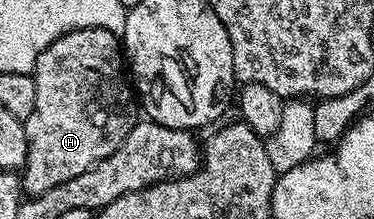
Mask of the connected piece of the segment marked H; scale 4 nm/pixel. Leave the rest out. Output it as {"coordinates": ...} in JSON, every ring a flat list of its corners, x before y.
{"coordinates":[[103,28,74,29,56,38,37,57,32,76,35,80,35,108,31,116,24,119,27,160,20,175,24,193,29,196,47,192,47,188,55,188,55,184,63,184,71,180,71,176,79,176,79,172,89,170,99,160,111,156,139,121,139,106,127,77,122,43,118,35]]}

